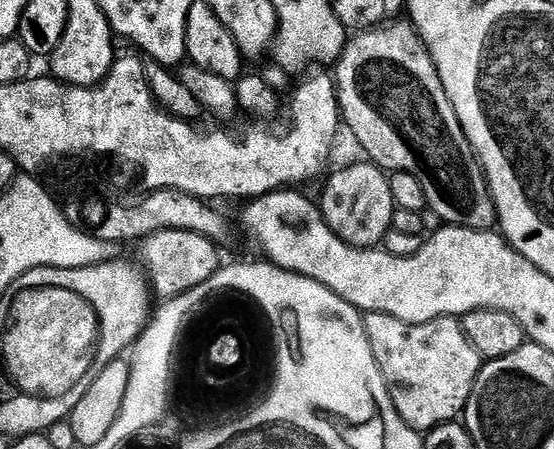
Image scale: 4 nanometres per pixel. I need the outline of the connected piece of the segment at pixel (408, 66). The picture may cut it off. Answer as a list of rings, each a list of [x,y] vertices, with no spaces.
[[[409,23],[397,24],[359,31],[346,45],[341,60],[336,64],[341,119],[358,139],[359,146],[370,155],[367,157],[379,168],[390,170],[400,165],[401,171],[417,176],[424,186],[429,211],[434,211],[442,222],[463,228],[493,229],[498,220],[498,207],[494,205],[486,172],[462,128],[454,103],[446,92],[445,82],[434,64],[434,57],[426,51],[426,44]]]

